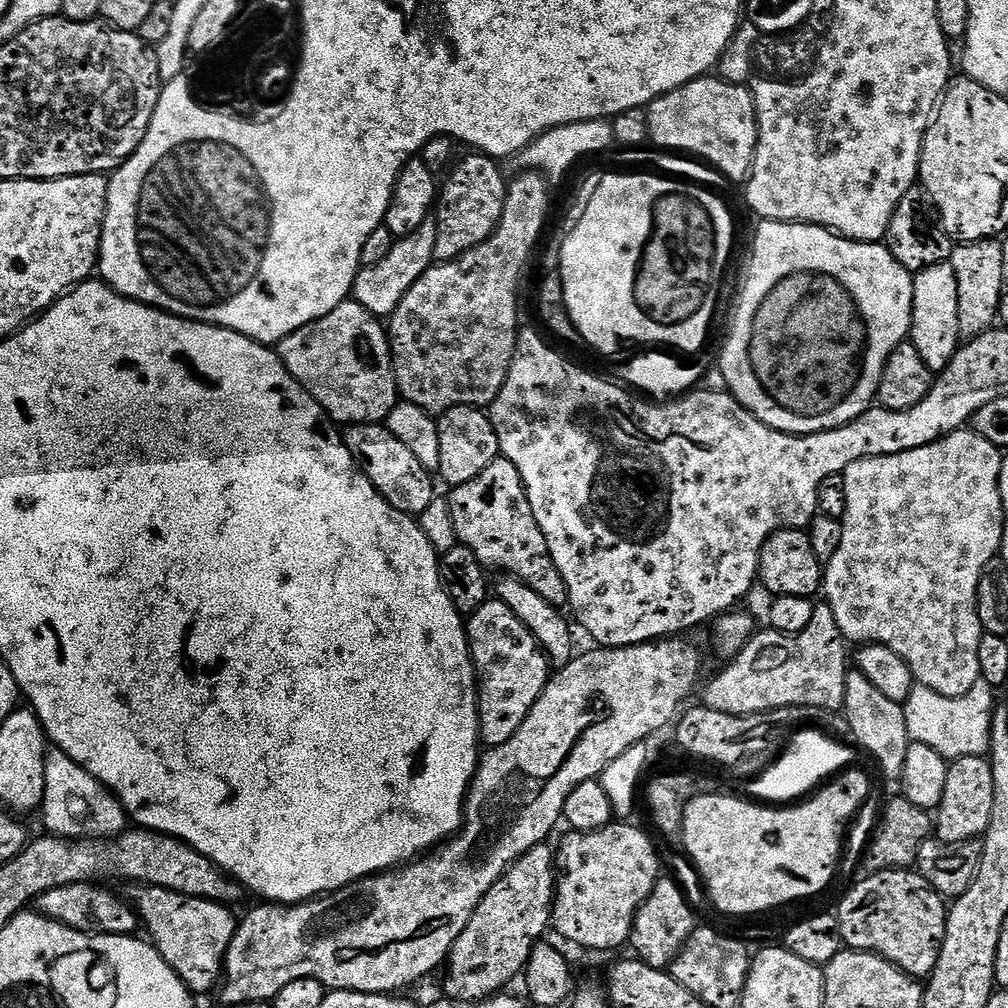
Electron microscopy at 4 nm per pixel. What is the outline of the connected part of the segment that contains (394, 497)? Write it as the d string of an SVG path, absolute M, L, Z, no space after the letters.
M350 424L343 429L344 445L354 458L354 462L364 472L365 478L376 487L380 497L394 510L405 512L407 516L418 518L430 506L434 499L432 492L433 473L426 470L410 454L410 449L403 442L398 442L394 434L384 424Z

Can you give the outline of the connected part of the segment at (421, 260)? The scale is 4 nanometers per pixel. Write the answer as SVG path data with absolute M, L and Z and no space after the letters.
M432 218L422 222L422 226L418 226L418 230L414 230L412 234L399 237L393 243L390 254L386 254L386 258L382 258L378 266L363 266L357 272L356 280L352 284L352 296L366 310L370 310L372 316L392 316L394 310L398 310L398 302L402 302L406 290L410 290L410 286L414 286L414 282L418 282L418 278L422 278L422 274L426 274L426 270L432 267L435 237L436 222Z

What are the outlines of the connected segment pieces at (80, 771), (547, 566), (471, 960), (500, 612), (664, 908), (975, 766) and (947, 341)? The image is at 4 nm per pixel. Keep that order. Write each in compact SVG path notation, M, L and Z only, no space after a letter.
M53 747L44 765L44 803L42 813L44 820L48 823L47 831L54 836L62 836L65 840L103 840L115 838L129 827L130 820L126 815L120 801L109 792L105 784L98 783L86 769L78 766L60 748Z
M497 458L494 462L490 462L490 466L486 466L486 470L482 470L482 474L478 474L478 478L455 485L449 492L452 493L447 493L446 499L450 506L450 518L454 520L456 539L470 550L474 550L478 562L484 565L485 569L501 568L499 570L501 573L517 576L522 582L526 582L526 586L530 586L530 590L542 594L546 602L557 606L567 605L566 582L546 546L546 538L534 518L534 510L530 510L524 483L518 470L514 470L514 462Z
M547 843L539 844L538 846L534 846L527 854L525 854L522 858L518 858L517 860L510 865L507 872L501 876L498 882L494 882L494 886L488 891L486 895L482 898L482 902L476 907L474 910L474 914L470 918L470 922L466 926L466 930L462 930L462 934L458 934L458 938L454 942L454 946L452 947L452 951L448 953L448 958L446 961L446 969L448 968L448 973L444 976L444 992L443 995L447 997L447 999L453 1002L459 1002L461 1000L464 1004L472 1004L475 1005L477 1002L482 1000L487 1000L489 996L497 995L501 991L500 988L503 984L508 984L512 979L519 977L521 973L524 971L524 967L526 966L526 962L530 958L530 954L532 953L532 947L541 939L540 936L544 931L549 931L550 925L552 923L552 898L556 890L556 857L554 855L553 849Z
M490 598L467 617L468 649L476 671L476 705L480 715L480 738L488 748L502 746L522 726L526 714L538 702L550 679L548 655L534 634L506 606L506 602Z
M661 878L632 920L630 948L633 948L635 959L646 962L646 966L667 969L676 960L676 955L690 938L692 929L697 927L698 920L692 917L692 908L684 897L684 892L672 880Z
M982 756L958 758L951 761L946 774L946 791L942 802L934 812L935 839L949 844L966 842L983 837L990 826L990 814L994 810L994 770Z
M950 262L926 266L921 272L912 277L914 286L914 302L912 303L912 330L910 343L916 347L918 354L922 354L922 362L933 374L939 374L942 369L954 358L957 348L962 341L958 330L958 278L954 278L954 266Z

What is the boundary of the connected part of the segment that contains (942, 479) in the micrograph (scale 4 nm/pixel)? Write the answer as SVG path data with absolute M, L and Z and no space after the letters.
M961 430L952 432L949 436L944 436L938 442L934 442L930 446L922 446L918 450L906 450L902 454L890 454L889 456L879 456L878 458L866 458L854 462L852 466L846 469L842 475L844 485L846 486L846 514L842 521L842 543L838 546L838 554L834 554L834 558L826 561L826 567L822 572L822 596L826 603L830 606L830 610L834 610L834 622L838 622L838 630L844 635L845 641L856 643L856 646L866 644L881 644L890 650L894 650L894 654L898 654L898 658L902 658L910 666L912 671L912 679L919 687L929 688L938 694L946 694L947 696L961 696L966 694L966 690L973 688L980 679L980 667L978 666L978 642L982 635L980 627L980 619L978 618L978 606L976 605L976 595L978 594L978 578L982 578L982 570L986 570L986 566L991 560L997 559L1000 551L1000 543L1006 535L1004 528L1004 516L1006 509L1002 506L1002 498L1000 497L1000 462L1002 459L1001 449L996 448L990 442L986 442L986 438L979 436L977 432L971 430Z

